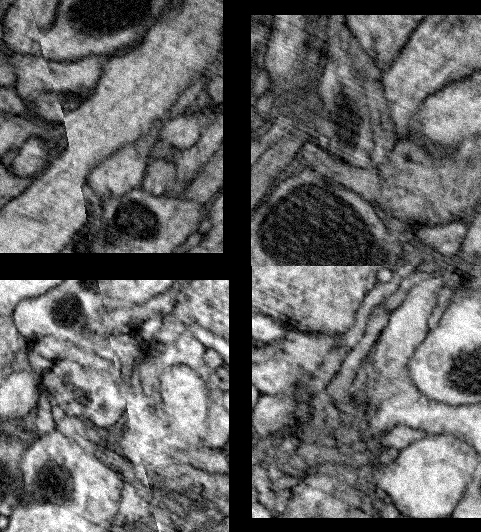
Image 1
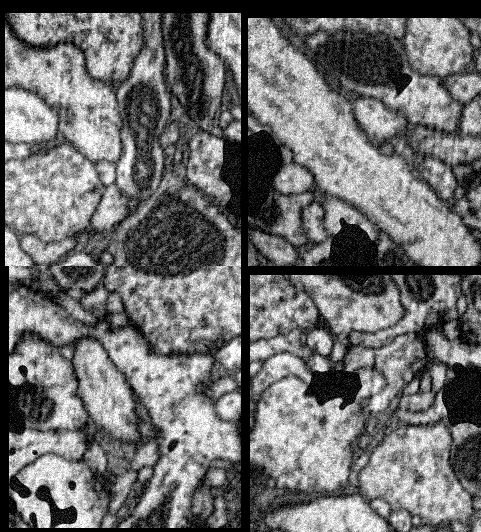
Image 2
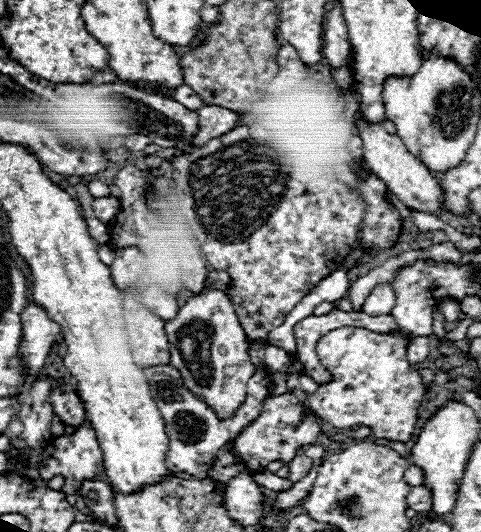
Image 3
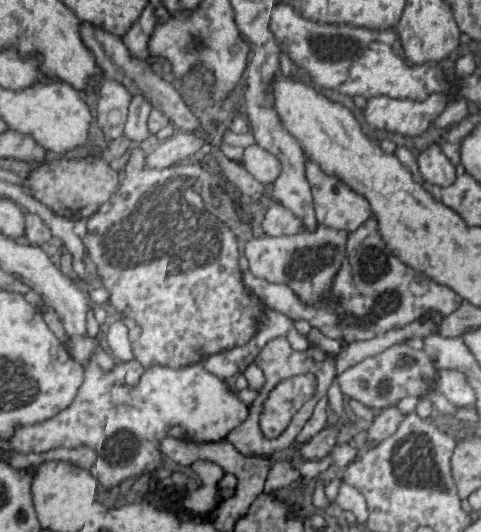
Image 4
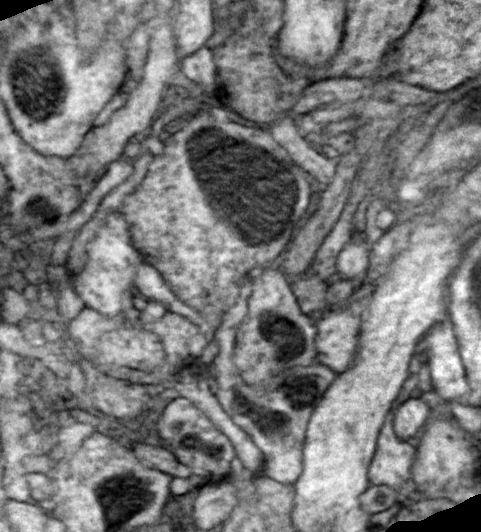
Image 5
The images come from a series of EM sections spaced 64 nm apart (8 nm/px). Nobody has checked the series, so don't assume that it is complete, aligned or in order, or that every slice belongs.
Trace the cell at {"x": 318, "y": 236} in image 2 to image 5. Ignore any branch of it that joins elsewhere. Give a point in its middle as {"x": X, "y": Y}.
{"x": 310, "y": 294}

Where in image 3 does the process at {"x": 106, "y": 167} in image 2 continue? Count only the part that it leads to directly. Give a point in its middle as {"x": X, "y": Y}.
{"x": 188, "y": 97}

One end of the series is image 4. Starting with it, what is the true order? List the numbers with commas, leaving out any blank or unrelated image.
4, 5, 1, 3, 2

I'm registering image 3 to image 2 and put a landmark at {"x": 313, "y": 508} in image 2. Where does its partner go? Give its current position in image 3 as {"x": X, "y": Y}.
{"x": 433, "y": 413}

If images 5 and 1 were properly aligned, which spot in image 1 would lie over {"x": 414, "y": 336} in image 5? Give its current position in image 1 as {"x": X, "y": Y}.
{"x": 95, "y": 96}

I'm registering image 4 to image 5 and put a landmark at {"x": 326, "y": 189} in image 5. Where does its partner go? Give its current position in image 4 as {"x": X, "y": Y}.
{"x": 199, "y": 147}

